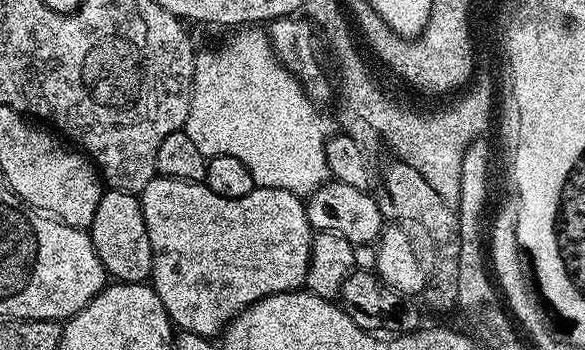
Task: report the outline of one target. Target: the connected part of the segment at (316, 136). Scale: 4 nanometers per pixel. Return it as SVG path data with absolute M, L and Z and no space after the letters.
M242 28L231 34L234 35L223 46L218 46L215 50L206 50L203 54L201 51L194 59L194 85L190 87L190 111L184 127L188 140L192 140L192 144L196 144L196 148L200 148L200 152L207 160L216 156L236 156L236 160L240 160L240 164L244 164L244 168L248 168L248 172L252 172L255 187L280 188L281 190L290 190L299 196L309 196L330 178L330 169L326 163L328 131L322 127L322 118L318 115L319 107L313 98L307 96L306 89L291 74L289 68L284 66L281 60L274 55L274 49L270 47L270 39L265 29Z

